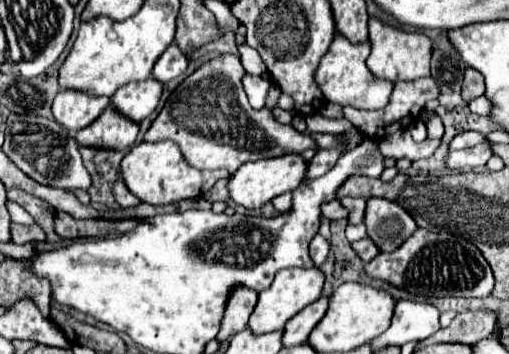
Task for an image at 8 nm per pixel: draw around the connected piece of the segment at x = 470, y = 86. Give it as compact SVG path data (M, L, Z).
M467 68L465 70L465 80L463 80L463 90L461 90L461 98L465 102L473 100L473 98L479 98L483 96L485 92L485 84L483 84L483 76L481 72L473 70L473 68Z

